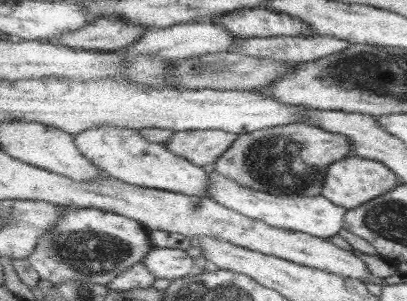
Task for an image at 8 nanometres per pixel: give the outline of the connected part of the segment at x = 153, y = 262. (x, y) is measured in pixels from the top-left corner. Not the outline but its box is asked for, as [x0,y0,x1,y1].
[144,248,196,280]

